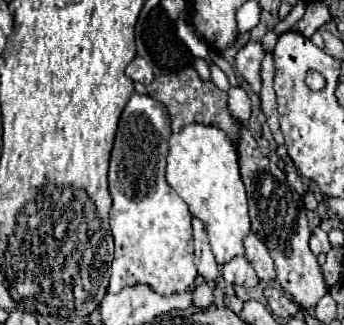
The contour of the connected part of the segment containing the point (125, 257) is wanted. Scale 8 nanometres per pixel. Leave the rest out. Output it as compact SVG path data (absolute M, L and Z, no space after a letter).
M135 92L129 98L119 118L119 128L117 128L115 146L111 152L111 166L109 166L109 190L113 196L109 226L115 240L115 258L111 264L109 292L119 292L121 288L135 282L145 282L159 294L193 290L197 270L193 268L191 214L187 210L187 204L165 182L165 158L167 158L169 136L171 136L171 126L169 126L169 116L165 112L165 106L147 94Z

